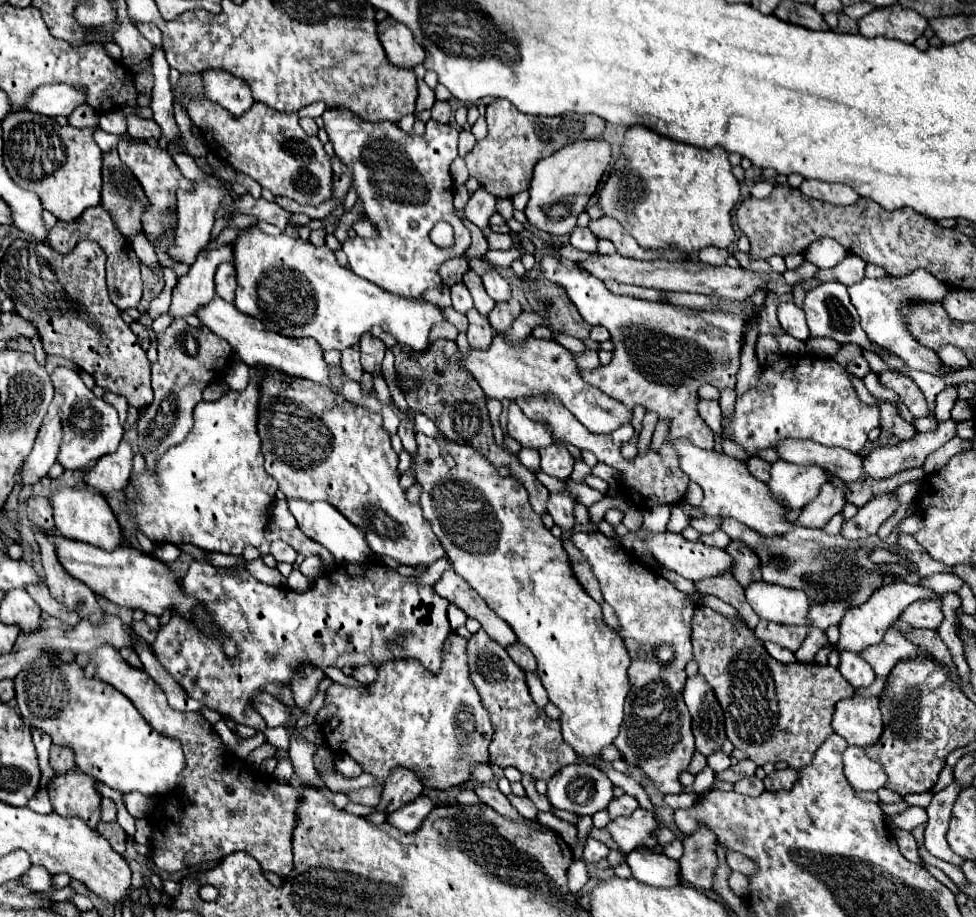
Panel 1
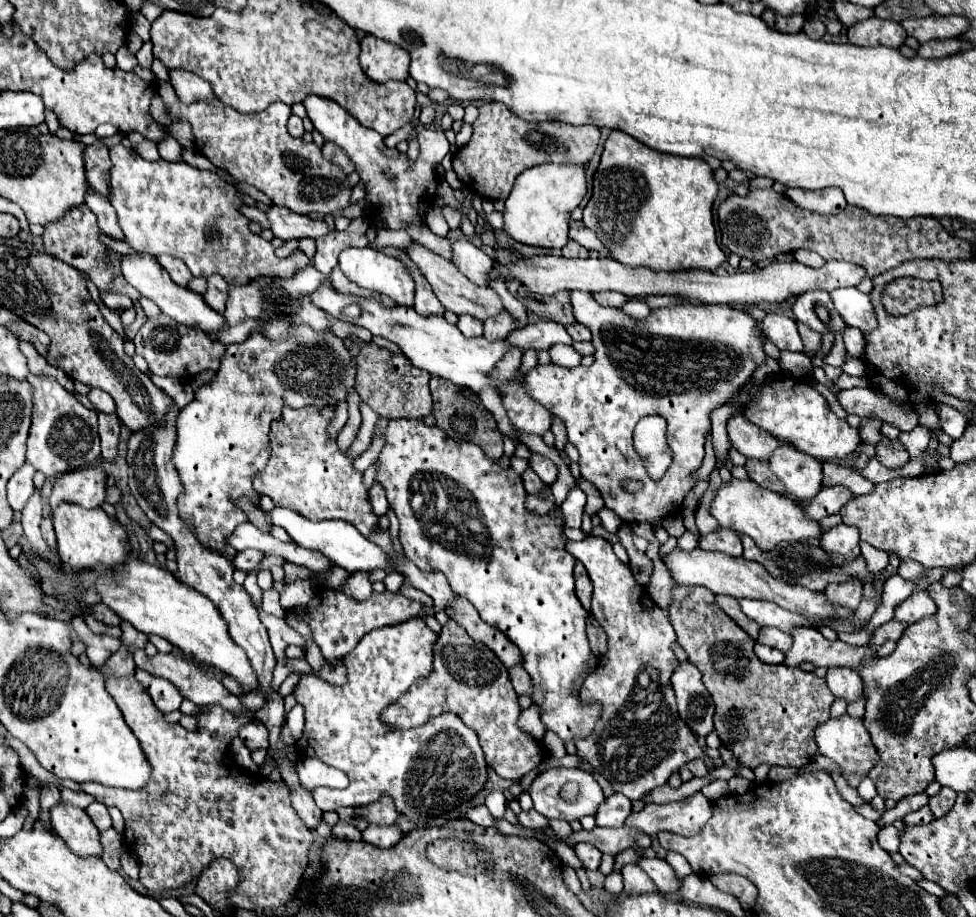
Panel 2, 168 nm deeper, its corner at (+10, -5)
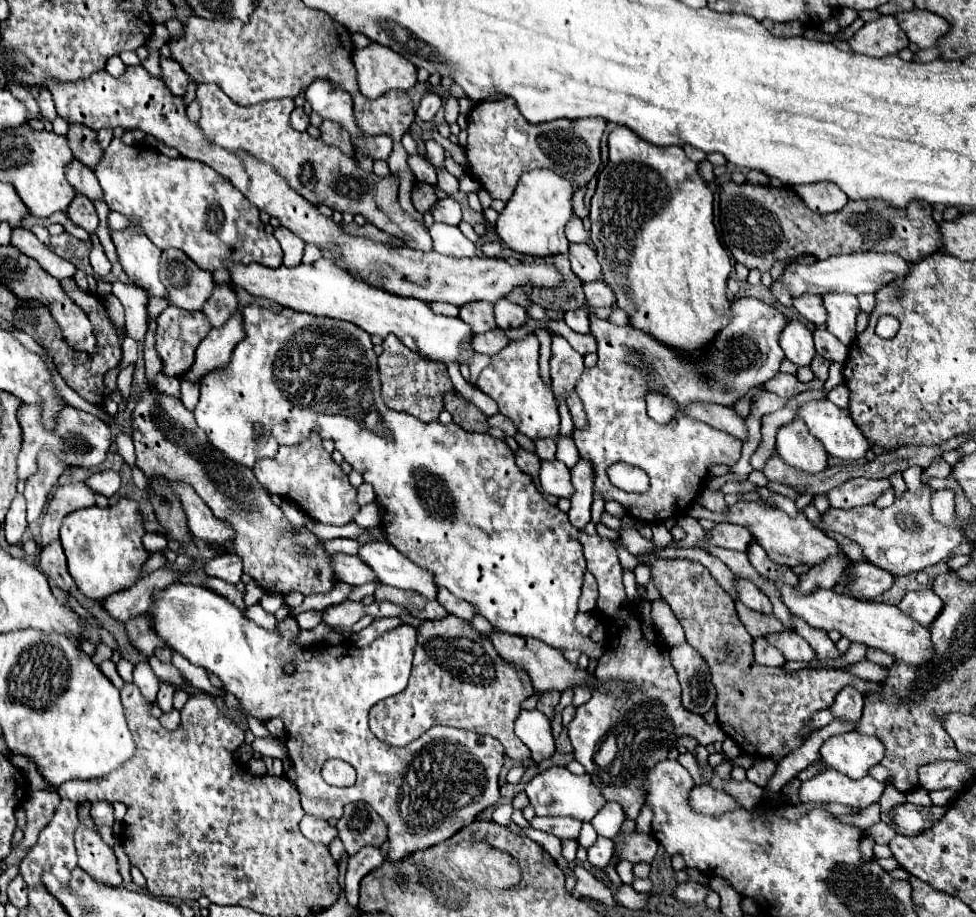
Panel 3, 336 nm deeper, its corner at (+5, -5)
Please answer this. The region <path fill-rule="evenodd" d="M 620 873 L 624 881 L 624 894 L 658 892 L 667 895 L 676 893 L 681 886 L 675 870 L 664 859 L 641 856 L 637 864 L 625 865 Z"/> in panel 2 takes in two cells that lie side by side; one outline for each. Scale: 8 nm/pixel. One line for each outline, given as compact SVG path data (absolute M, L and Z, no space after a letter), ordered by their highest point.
M641 856L637 860L637 866L646 873L660 894L676 893L681 886L675 870L664 859Z
M629 864L621 870L624 881L624 894L638 895L641 893L657 893L658 889L651 882L650 878L638 868L637 864Z

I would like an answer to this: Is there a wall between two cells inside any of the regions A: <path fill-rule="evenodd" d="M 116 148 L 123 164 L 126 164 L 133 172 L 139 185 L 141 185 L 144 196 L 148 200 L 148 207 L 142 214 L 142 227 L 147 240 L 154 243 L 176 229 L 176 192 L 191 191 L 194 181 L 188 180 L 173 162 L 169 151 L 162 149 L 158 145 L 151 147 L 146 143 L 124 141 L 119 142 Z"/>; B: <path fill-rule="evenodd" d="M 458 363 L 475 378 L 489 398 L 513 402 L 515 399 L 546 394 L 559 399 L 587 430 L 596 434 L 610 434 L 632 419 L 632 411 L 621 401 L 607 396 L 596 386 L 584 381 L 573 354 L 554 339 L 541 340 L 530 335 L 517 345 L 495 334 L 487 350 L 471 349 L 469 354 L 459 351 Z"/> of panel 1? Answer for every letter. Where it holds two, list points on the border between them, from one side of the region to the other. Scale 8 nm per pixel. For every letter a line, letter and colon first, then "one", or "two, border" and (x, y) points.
A: one
B: one

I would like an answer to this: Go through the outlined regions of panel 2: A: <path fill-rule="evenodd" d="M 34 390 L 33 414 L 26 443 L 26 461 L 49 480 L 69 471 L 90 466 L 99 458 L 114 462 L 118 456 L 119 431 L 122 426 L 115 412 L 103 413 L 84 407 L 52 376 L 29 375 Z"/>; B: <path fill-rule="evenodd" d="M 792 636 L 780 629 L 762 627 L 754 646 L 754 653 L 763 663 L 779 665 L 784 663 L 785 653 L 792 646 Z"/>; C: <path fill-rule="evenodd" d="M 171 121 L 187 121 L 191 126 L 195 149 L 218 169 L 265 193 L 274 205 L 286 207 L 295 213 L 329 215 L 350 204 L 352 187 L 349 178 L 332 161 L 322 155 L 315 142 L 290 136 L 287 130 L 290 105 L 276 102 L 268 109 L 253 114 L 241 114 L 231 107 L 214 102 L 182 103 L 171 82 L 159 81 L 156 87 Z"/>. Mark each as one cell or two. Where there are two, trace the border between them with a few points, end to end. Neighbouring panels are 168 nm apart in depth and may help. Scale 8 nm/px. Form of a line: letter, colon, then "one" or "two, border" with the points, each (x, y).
A: two, border (98, 412), (98, 435), (100, 438), (100, 454), (102, 456)
B: two, border (756, 642), (772, 646), (784, 653)
C: one

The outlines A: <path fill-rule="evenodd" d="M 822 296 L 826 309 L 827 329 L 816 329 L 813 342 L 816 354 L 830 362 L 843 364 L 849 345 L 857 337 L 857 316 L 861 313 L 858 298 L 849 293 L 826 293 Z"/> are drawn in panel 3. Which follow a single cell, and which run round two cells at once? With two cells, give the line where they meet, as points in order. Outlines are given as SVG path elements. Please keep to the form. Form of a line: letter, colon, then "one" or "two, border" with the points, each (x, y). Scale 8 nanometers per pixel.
A: two, border (826, 329), (837, 338), (848, 346)

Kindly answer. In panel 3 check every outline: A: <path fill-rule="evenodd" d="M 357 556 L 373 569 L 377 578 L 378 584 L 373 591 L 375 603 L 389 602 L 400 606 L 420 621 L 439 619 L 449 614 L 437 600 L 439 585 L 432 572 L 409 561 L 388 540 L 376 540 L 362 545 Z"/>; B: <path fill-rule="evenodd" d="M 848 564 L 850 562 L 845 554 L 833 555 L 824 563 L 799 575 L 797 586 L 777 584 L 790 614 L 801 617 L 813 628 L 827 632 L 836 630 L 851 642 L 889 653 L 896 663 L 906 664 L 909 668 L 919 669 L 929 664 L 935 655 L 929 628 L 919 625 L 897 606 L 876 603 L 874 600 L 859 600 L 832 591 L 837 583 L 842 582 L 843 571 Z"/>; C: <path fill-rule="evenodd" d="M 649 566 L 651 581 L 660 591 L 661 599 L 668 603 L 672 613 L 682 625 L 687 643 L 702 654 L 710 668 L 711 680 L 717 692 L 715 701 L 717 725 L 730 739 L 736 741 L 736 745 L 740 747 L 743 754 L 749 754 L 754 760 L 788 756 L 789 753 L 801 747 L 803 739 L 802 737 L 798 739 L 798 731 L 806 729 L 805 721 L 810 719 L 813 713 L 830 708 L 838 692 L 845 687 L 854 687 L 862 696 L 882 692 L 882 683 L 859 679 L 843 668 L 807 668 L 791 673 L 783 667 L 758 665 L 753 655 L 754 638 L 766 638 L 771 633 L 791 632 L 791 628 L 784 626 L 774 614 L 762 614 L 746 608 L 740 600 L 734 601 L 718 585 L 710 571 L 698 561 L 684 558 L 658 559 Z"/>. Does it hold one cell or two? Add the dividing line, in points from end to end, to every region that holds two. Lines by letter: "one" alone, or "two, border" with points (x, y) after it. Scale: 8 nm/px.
A: two, border (378, 583), (382, 582), (408, 591), (419, 592), (427, 600), (436, 600)
B: two, border (793, 588), (801, 594), (807, 594), (817, 588), (831, 590)
C: two, border (735, 601), (736, 614), (753, 638)

